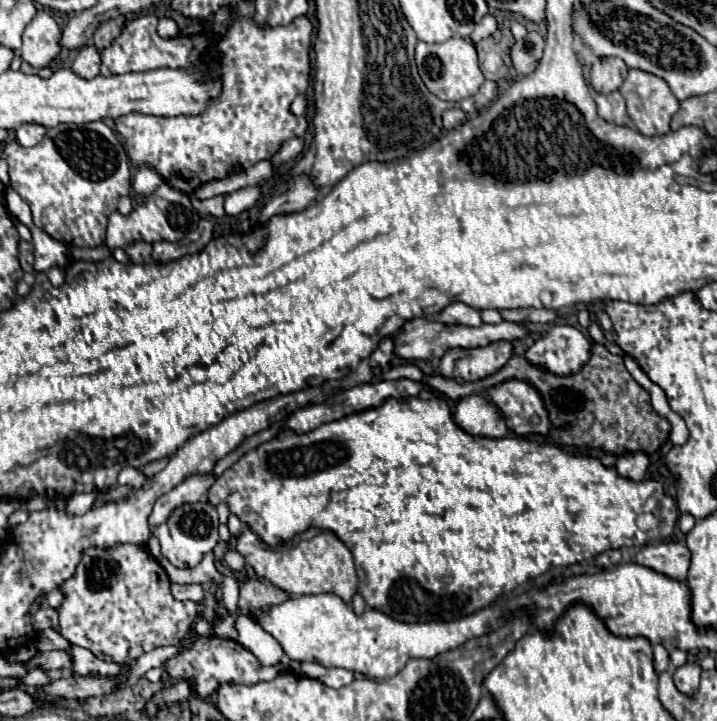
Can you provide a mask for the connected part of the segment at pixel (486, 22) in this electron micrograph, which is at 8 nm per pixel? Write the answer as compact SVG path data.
M486 14L486 16L476 24L476 28L474 28L474 32L472 32L470 38L472 38L472 42L478 42L478 40L482 40L482 38L494 34L496 28L498 28L496 18L494 18L492 14Z

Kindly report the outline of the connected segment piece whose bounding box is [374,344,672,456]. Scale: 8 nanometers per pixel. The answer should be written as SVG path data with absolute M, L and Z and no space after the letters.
M592 344L590 360L576 374L568 374L568 376L556 376L540 366L530 364L524 356L512 356L508 364L500 368L496 374L478 382L468 382L468 384L459 384L455 380L439 375L426 376L418 367L411 364L393 366L387 372L374 376L376 381L400 378L426 383L434 391L454 400L472 396L472 394L486 394L492 386L498 386L506 380L514 380L514 378L524 380L530 386L534 386L538 394L542 396L552 422L550 438L558 446L602 448L616 456L638 452L638 450L646 454L654 454L668 440L670 428L672 428L670 422L652 408L648 390L644 390L632 378L632 374L624 366L624 358L618 354L612 354L604 344Z

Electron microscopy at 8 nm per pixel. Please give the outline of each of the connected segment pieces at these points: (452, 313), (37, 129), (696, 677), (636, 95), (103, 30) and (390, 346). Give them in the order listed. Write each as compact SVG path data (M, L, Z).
M454 302L450 306L446 306L440 314L438 320L444 324L462 324L462 326L482 326L482 318L480 312L462 304L462 302Z
M22 124L20 128L16 128L16 140L24 148L36 146L44 138L44 134L46 134L46 128L40 124Z
M688 662L680 668L676 668L674 670L674 684L682 694L692 698L700 686L700 666Z
M628 70L628 76L626 76L624 84L620 86L620 94L626 98L628 114L640 134L664 136L670 132L670 116L678 110L678 100L670 92L670 86L662 78L642 72L642 70Z
M120 16L120 18L116 18L116 20L108 20L108 22L104 22L98 30L96 30L96 34L94 34L94 46L98 48L98 52L102 52L104 48L108 48L108 46L112 46L112 42L120 36L120 32L122 32L122 28L124 28L124 16Z
M388 336L380 342L380 346L372 352L370 362L374 366L382 366L382 364L390 364L394 360L394 340Z

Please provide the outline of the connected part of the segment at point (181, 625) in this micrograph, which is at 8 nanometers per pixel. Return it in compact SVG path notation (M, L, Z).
M120 544L108 550L100 550L96 546L84 550L80 564L76 566L74 574L68 580L64 580L60 590L64 594L64 600L58 608L60 634L70 644L88 648L96 658L106 662L126 664L128 660L136 660L144 652L150 652L158 646L180 644L188 636L198 618L196 602L180 602L172 596L166 570L158 564L156 558L152 558L146 546Z

